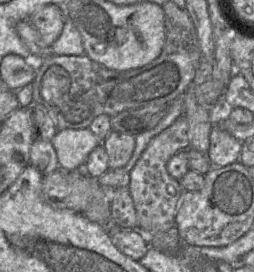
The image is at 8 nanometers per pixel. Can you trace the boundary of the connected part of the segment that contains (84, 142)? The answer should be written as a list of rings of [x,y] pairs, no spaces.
[[[89,128],[59,130],[51,142],[57,153],[59,168],[68,171],[76,171],[81,164],[86,163],[90,153],[102,144],[102,141]]]

